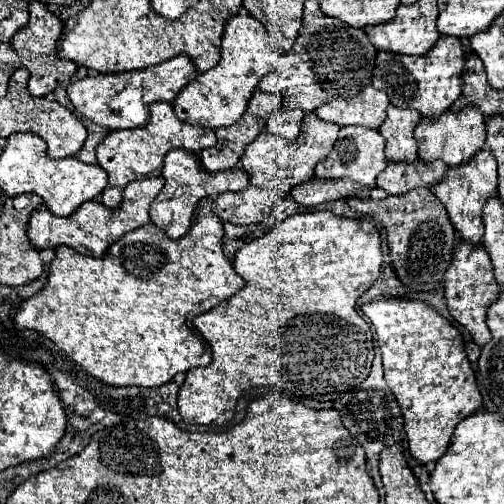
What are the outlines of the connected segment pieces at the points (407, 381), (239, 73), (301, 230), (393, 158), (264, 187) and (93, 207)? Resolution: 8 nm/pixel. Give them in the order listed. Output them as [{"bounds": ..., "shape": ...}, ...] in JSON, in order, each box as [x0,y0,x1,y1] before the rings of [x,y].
[{"bounds":[362,298,482,466],"shape":[[[388,298],[388,300],[376,300],[376,302],[364,304],[362,312],[364,312],[364,316],[368,316],[372,326],[376,328],[378,346],[380,346],[382,364],[384,364],[384,380],[388,382],[388,388],[392,390],[392,394],[396,396],[396,402],[400,404],[410,454],[424,466],[432,464],[446,454],[446,446],[450,442],[450,436],[452,436],[456,424],[462,418],[466,418],[482,408],[482,396],[476,388],[474,370],[464,354],[462,336],[432,306],[422,304],[422,302]]]},{"bounds":[174,12,286,130],"shape":[[[246,12],[232,16],[232,20],[226,22],[220,52],[222,58],[216,68],[192,80],[174,100],[174,112],[182,122],[192,126],[204,126],[210,130],[234,124],[246,112],[248,100],[256,92],[260,78],[270,70],[278,68],[282,54],[286,54],[278,52],[268,44],[268,32],[264,30],[264,26]]]},{"bounds":[178,212,382,426],"shape":[[[302,212],[288,216],[284,222],[272,227],[262,238],[244,244],[234,258],[234,268],[240,272],[240,276],[246,280],[244,288],[224,300],[220,306],[200,314],[194,318],[196,330],[208,340],[212,348],[212,362],[204,368],[194,368],[186,372],[186,380],[178,392],[178,410],[184,422],[188,424],[212,424],[212,426],[224,426],[234,418],[234,408],[238,398],[242,396],[244,390],[256,388],[256,386],[276,386],[280,392],[288,396],[296,396],[300,400],[316,400],[316,402],[328,402],[328,400],[338,400],[344,392],[350,388],[356,388],[360,382],[366,380],[372,358],[374,358],[374,346],[372,346],[372,332],[366,320],[358,314],[356,302],[358,298],[378,280],[380,268],[382,268],[382,250],[380,250],[380,232],[376,226],[372,226],[366,220],[352,220],[344,216],[336,216],[332,212]]]},{"bounds":[378,106,420,162],"shape":[[[396,106],[388,108],[384,124],[378,128],[386,138],[386,158],[390,162],[414,162],[418,156],[418,146],[414,140],[414,128],[420,122],[416,110],[402,110]]]},{"bounds":[214,112,340,224],"shape":[[[314,112],[306,114],[302,120],[302,130],[296,142],[278,138],[276,134],[262,132],[252,144],[246,146],[242,154],[242,166],[250,176],[250,186],[244,192],[224,192],[216,198],[214,212],[220,220],[230,224],[258,224],[270,216],[274,206],[290,194],[296,184],[308,182],[314,176],[314,166],[332,150],[340,126],[320,120]]]},{"bounds":[28,176,164,258],"shape":[[[150,176],[150,178],[134,180],[132,184],[126,186],[122,206],[118,206],[116,210],[106,208],[98,200],[84,202],[74,214],[70,214],[66,218],[54,216],[48,210],[34,210],[32,216],[30,216],[30,222],[28,222],[28,240],[32,242],[32,246],[36,246],[36,250],[58,248],[60,244],[64,244],[64,246],[70,246],[70,248],[78,250],[80,254],[100,258],[110,248],[110,244],[116,242],[116,238],[122,238],[126,232],[136,230],[136,228],[150,222],[148,210],[150,210],[152,200],[162,190],[162,186],[164,186],[162,176]]]}]

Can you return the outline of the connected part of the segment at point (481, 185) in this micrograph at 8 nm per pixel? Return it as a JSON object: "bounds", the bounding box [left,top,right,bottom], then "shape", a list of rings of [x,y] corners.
{"bounds":[434,148,498,244],"shape":[[[484,148],[480,156],[476,156],[468,166],[460,166],[460,170],[448,170],[444,182],[440,186],[434,186],[434,196],[444,204],[450,222],[458,234],[460,240],[466,240],[470,244],[476,244],[482,240],[484,224],[482,224],[482,208],[490,200],[492,194],[496,194],[498,186],[498,172],[496,172],[496,158],[492,158],[492,152]]]}

